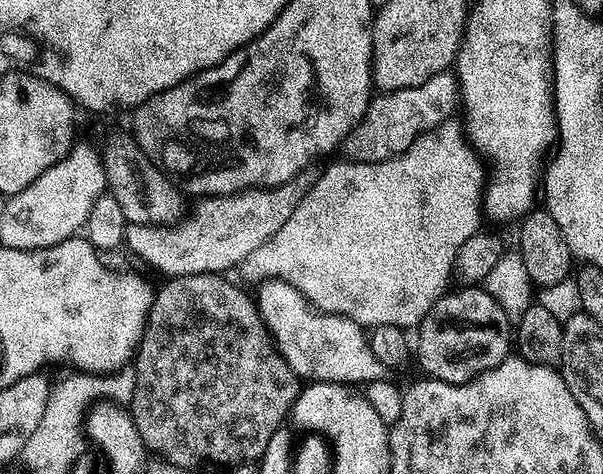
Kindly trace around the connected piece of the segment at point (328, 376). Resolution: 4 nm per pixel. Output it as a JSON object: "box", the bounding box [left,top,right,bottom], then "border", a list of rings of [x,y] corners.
{"box":[255,280,386,386],"border":[[[282,280],[262,281],[258,288],[255,299],[265,326],[277,351],[299,378],[357,386],[386,375],[386,365],[375,358],[362,325],[346,316],[319,311],[299,290]]]}

